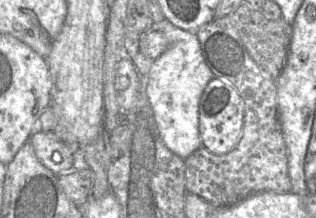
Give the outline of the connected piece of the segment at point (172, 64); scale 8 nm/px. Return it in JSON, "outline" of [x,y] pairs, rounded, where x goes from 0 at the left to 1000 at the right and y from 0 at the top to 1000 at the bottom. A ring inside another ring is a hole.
{"outline":[[[528,87],[487,106],[478,133],[516,147],[532,174],[535,216],[509,261],[484,275],[462,349],[465,436],[522,665],[585,729],[639,674],[630,610],[630,468],[677,339],[642,266],[620,151],[570,133]]]}

